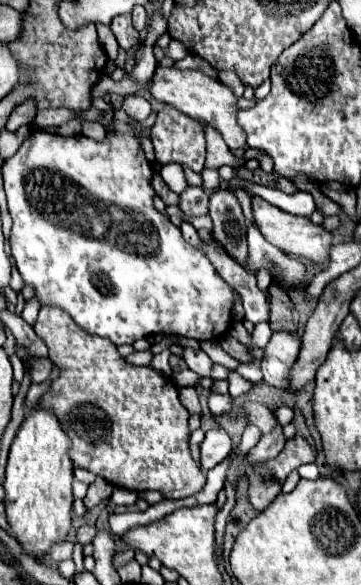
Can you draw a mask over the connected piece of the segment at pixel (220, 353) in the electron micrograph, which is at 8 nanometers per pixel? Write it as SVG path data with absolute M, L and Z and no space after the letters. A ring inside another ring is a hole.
M201 342L201 348L209 354L209 358L215 362L215 364L221 364L221 366L225 366L227 370L235 370L237 366L239 366L239 362L235 360L235 358L231 358L217 342Z

